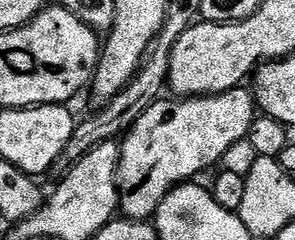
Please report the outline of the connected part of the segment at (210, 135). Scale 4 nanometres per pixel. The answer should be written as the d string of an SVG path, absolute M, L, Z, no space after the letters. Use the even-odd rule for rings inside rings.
M247 87L231 88L229 92L224 92L220 96L193 96L191 98L161 98L150 106L150 110L146 110L146 114L142 114L142 118L138 118L138 122L134 122L132 129L123 137L120 144L120 161L118 162L118 170L116 171L116 189L120 191L120 207L119 215L125 220L142 220L151 221L155 217L158 206L162 202L162 198L166 198L166 194L170 194L170 190L178 184L186 184L197 179L199 172L204 172L207 168L215 169L221 163L226 154L226 150L230 150L230 146L234 146L234 142L245 139L247 137L250 126L256 120L258 109L256 107L256 98L251 91L247 92Z

